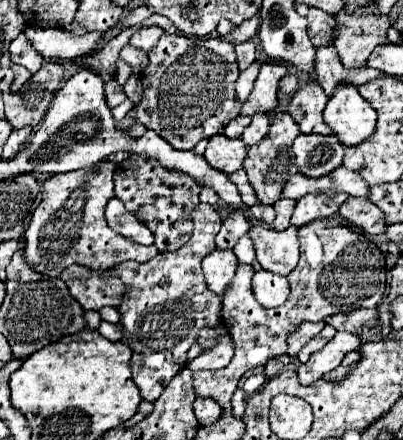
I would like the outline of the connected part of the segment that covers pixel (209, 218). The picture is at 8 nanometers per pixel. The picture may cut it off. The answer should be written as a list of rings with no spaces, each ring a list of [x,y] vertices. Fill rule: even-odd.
[[[200,203],[192,211],[194,235],[176,251],[158,253],[146,263],[126,261],[114,273],[126,283],[126,299],[120,311],[120,329],[126,345],[132,349],[132,379],[140,389],[140,397],[154,403],[168,381],[186,367],[186,353],[194,343],[194,335],[202,327],[220,323],[220,299],[206,287],[200,263],[214,251],[214,237],[220,231],[220,215],[212,205]]]

